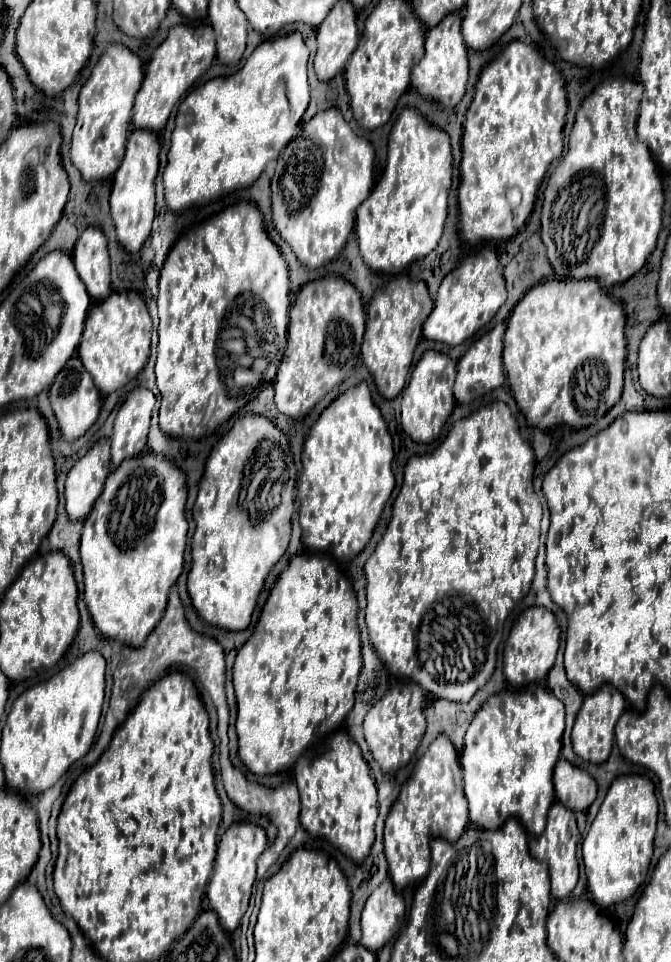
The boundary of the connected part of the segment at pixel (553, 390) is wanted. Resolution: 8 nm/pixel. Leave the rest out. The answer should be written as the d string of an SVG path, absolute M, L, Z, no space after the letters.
M567 278L567 280L547 280L541 284L531 286L525 296L519 300L519 304L513 308L509 320L507 320L507 330L505 330L505 338L503 338L503 366L507 372L507 380L509 386L513 390L513 396L517 400L517 406L525 412L527 420L531 426L539 426L539 428L551 428L557 424L567 424L567 426L575 426L575 428L583 428L593 424L597 418L601 418L617 400L621 394L621 386L623 386L623 370L625 370L625 312L621 302L609 298L595 280L575 280L575 278Z

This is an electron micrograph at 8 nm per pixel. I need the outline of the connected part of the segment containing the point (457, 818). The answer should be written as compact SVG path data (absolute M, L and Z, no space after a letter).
M439 734L415 770L401 786L397 800L385 820L385 858L389 864L389 878L401 892L405 886L415 884L427 876L431 864L429 842L435 836L447 840L459 838L469 824L467 798L463 794L463 775L455 746L445 734Z

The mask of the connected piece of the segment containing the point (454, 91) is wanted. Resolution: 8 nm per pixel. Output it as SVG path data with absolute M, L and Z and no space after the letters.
M457 12L447 14L437 26L425 34L425 54L411 70L411 84L419 94L437 100L443 108L451 110L465 94L467 84L467 46L461 36L461 16Z

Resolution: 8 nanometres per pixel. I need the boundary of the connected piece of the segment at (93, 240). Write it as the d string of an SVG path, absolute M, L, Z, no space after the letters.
M87 226L73 248L73 264L93 300L103 300L111 292L107 238L97 226Z

